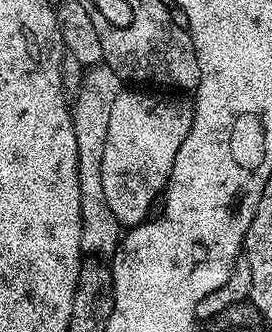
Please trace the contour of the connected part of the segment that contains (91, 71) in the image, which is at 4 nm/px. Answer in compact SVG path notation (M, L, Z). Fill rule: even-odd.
M94 65L84 72L85 80L77 91L77 100L72 100L71 110L75 125L75 145L79 153L79 213L81 214L81 250L90 256L100 256L100 251L112 253L121 242L123 228L121 222L111 213L111 205L107 205L107 196L103 193L103 145L107 142L107 125L111 122L111 105L115 105L115 97L123 90L123 80L110 68Z

